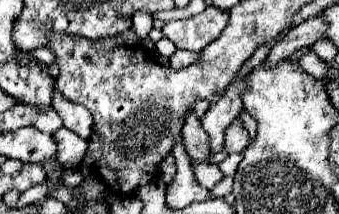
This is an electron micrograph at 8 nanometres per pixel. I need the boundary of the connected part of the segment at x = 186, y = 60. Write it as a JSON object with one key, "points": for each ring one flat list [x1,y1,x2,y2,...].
{"points":[[175,51,173,57,171,57,171,67,180,70,191,65,197,57,199,57,199,53,191,53,191,51]]}

